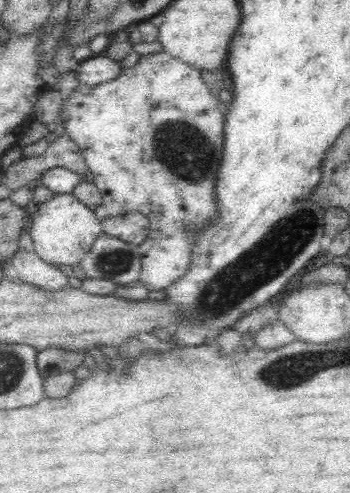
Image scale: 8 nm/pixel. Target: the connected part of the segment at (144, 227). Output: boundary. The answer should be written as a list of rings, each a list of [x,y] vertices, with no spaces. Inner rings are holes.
[[[130,212],[123,216],[101,219],[105,234],[130,244],[140,245],[150,233],[150,223],[142,213]]]

